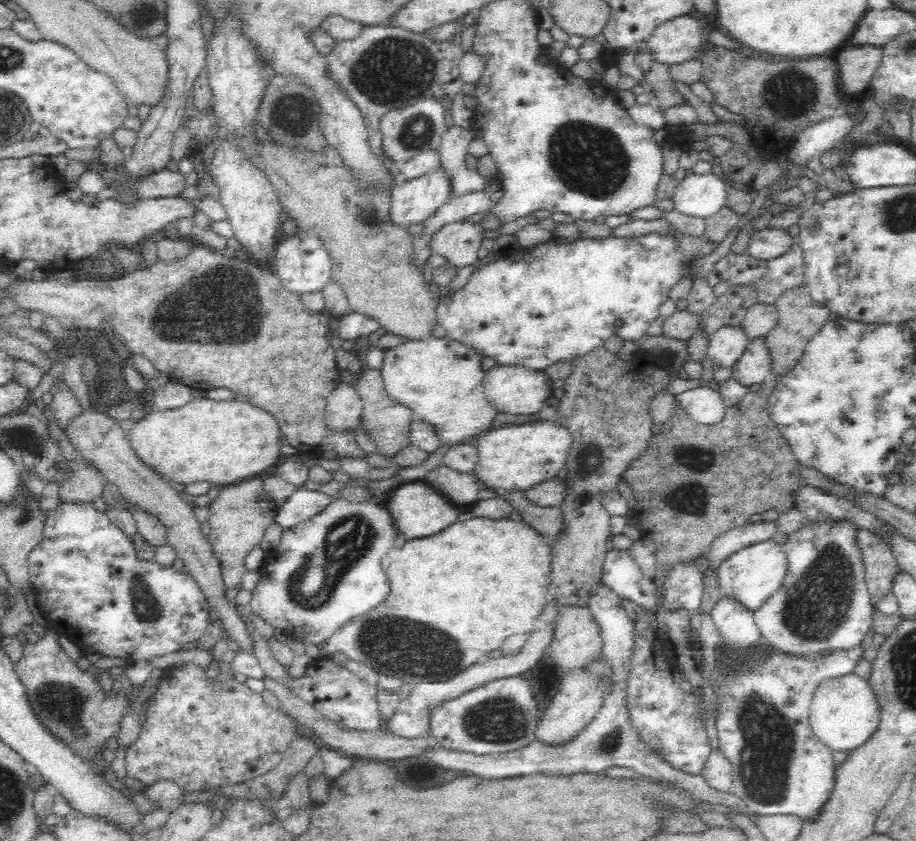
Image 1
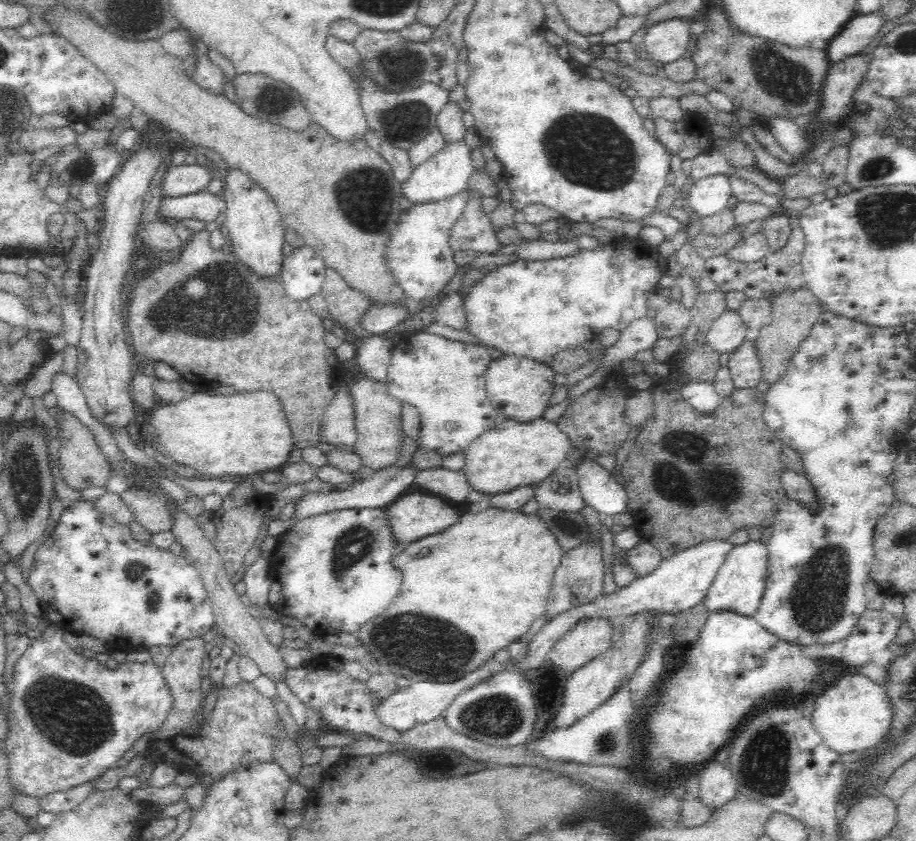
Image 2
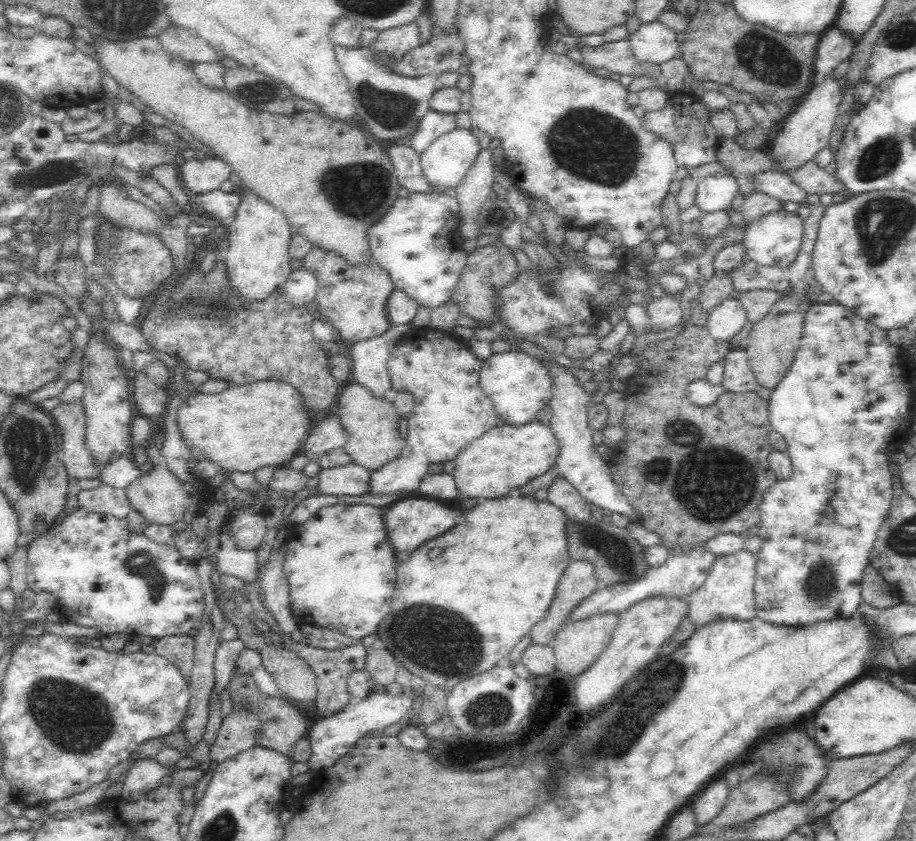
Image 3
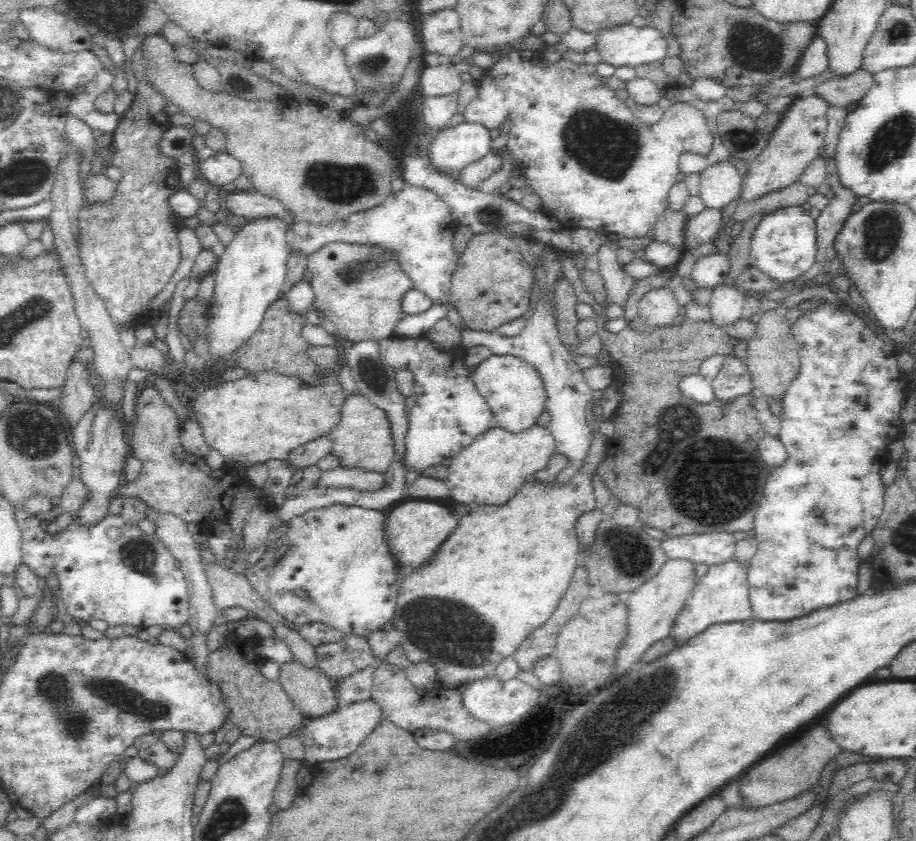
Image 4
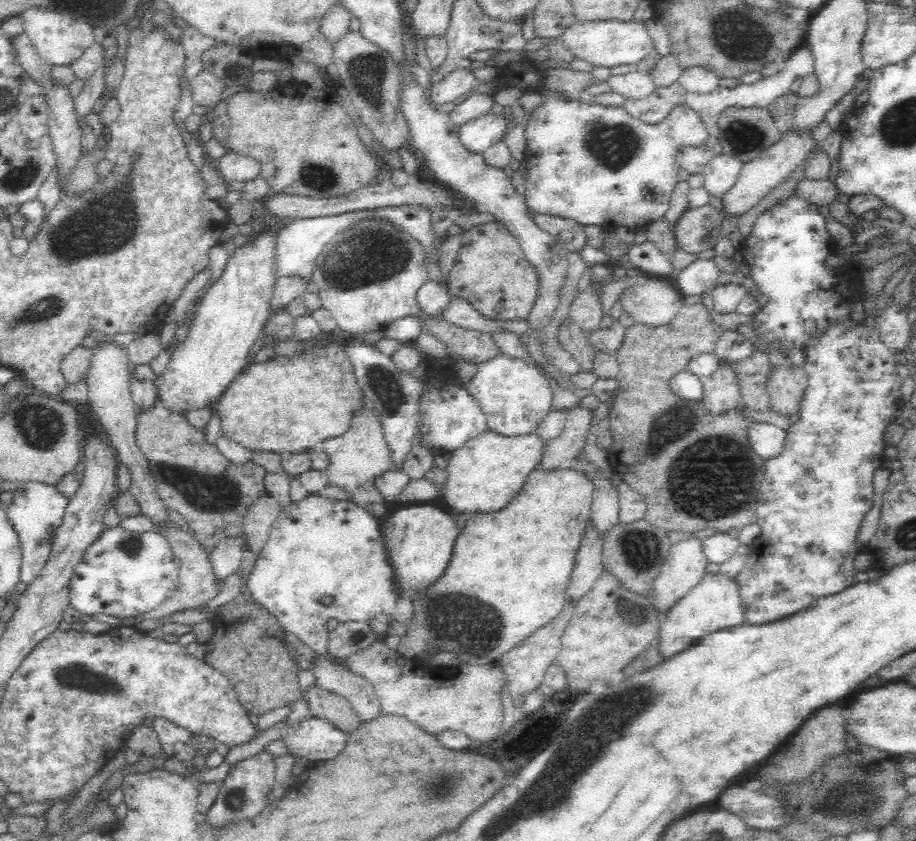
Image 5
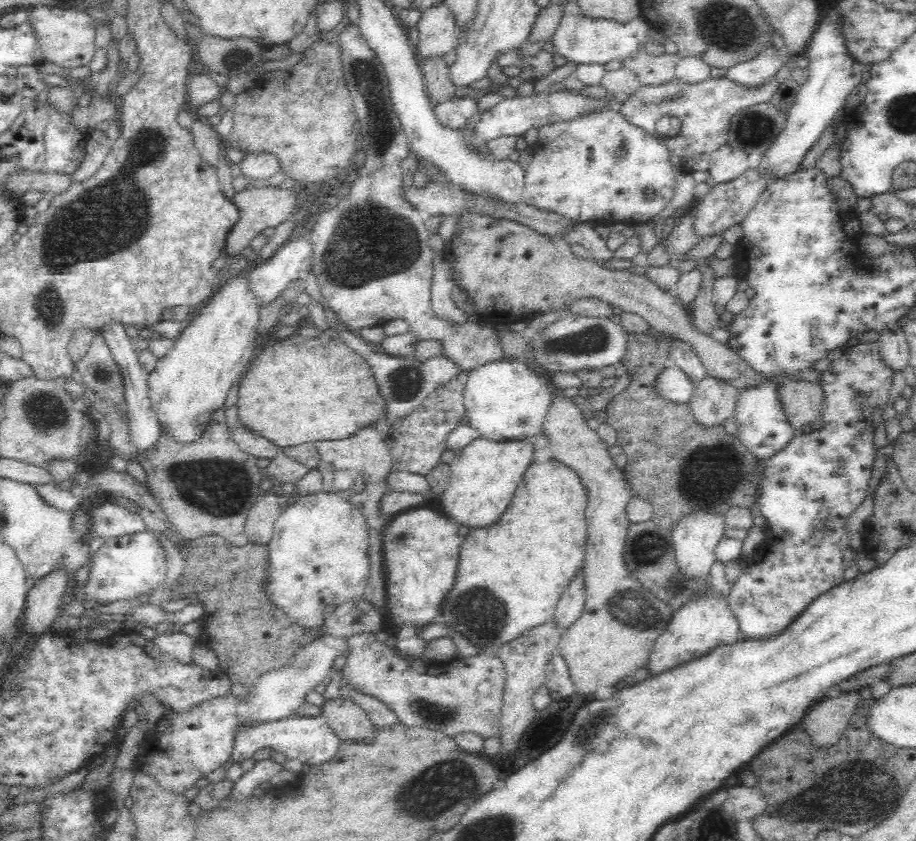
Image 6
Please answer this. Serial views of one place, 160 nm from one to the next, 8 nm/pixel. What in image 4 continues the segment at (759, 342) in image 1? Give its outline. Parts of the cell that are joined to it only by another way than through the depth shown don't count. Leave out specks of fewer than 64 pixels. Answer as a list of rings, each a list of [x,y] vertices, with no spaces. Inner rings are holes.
[[[732,354],[725,356],[720,372],[710,381],[715,399],[724,403],[732,403],[740,396],[748,395],[753,390],[745,360]]]

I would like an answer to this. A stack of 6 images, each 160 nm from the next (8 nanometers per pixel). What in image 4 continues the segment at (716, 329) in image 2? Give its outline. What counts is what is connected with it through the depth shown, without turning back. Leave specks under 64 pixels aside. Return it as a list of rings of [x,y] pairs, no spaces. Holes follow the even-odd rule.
[[[726,282],[713,288],[708,298],[708,307],[712,315],[712,322],[717,326],[724,326],[738,320],[745,303],[745,295]]]

